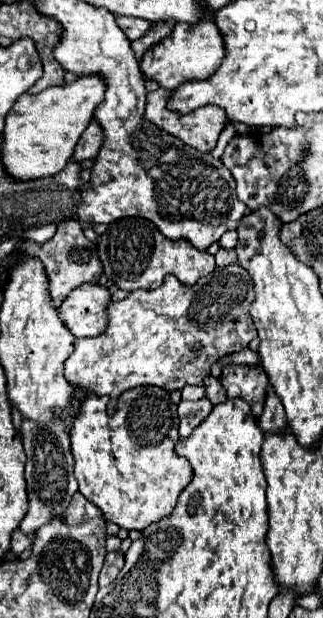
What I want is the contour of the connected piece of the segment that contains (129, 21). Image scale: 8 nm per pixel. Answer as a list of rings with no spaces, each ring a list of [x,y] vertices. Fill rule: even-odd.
[[[117,17],[117,23],[131,41],[143,37],[151,29],[149,21],[139,21],[139,19],[133,19],[133,17]]]

